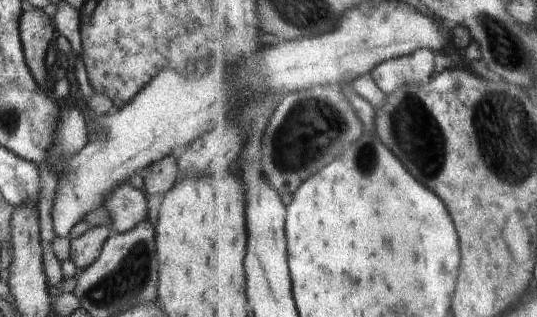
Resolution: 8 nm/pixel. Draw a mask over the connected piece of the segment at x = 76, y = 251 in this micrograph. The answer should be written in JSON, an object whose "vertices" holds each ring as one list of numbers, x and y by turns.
{"vertices":[[98,226,90,228,78,238,70,240,69,260,74,263,78,271,90,267,98,259,102,246,110,235,110,226]]}

